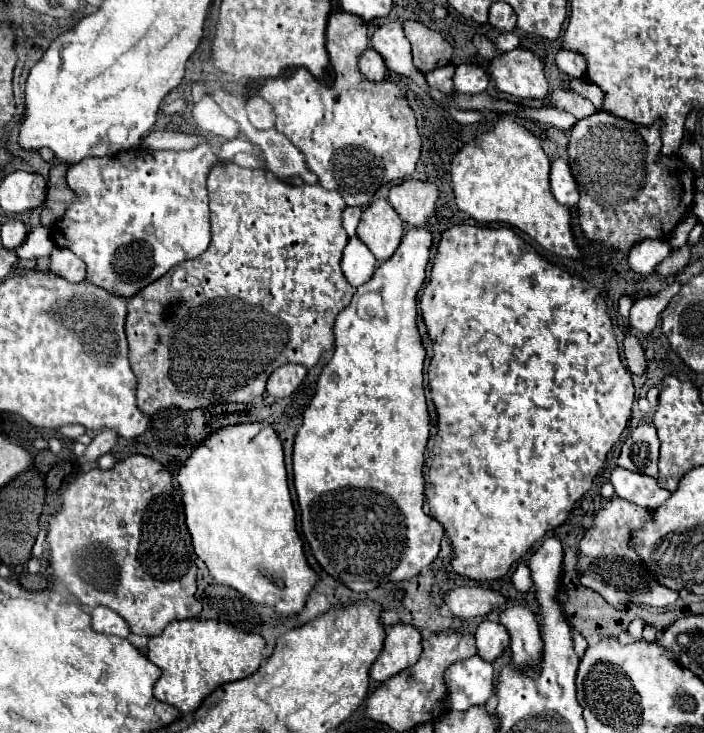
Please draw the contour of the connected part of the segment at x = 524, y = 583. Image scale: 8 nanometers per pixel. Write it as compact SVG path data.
M519 563L511 579L513 579L513 583L515 583L515 587L519 591L529 591L529 587L531 587L533 581L531 581L531 571L529 571L527 563Z

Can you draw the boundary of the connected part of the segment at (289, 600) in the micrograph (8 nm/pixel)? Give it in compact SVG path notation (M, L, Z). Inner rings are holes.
M243 423L213 433L179 469L177 481L183 491L185 517L195 553L205 561L211 577L219 585L237 589L255 603L271 605L281 617L301 613L319 575L307 563L303 541L297 533L297 515L289 493L285 457L273 427L269 423Z

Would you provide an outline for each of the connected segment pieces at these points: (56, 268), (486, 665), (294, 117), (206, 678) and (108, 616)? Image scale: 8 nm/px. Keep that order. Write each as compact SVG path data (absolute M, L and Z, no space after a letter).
M57 247L53 253L51 253L51 265L49 269L65 279L69 279L71 283L77 283L81 279L85 279L87 275L87 267L81 259L77 259L77 255L69 249L61 249Z
M473 655L459 663L453 663L445 671L445 699L441 705L445 709L465 711L471 705L485 703L493 693L493 663L485 661L481 655Z
M335 11L327 23L327 53L331 59L331 67L335 69L335 83L327 85L317 81L307 69L297 69L287 77L267 79L261 87L259 95L269 101L275 109L277 121L275 129L283 133L303 155L305 165L319 177L319 183L325 189L335 189L343 195L347 205L369 205L373 201L375 191L383 183L391 183L395 179L403 179L413 175L415 165L419 161L421 137L417 131L415 115L403 95L403 91L389 81L369 83L357 71L357 59L367 49L367 25L361 17L345 11Z
M173 621L171 627L167 627L159 637L153 637L147 645L149 661L161 669L161 677L153 687L153 695L155 699L179 709L181 715L191 713L219 685L253 675L263 661L263 647L265 639L261 635L235 631L219 621Z
M95 607L91 609L91 625L95 631L99 633L107 633L107 635L117 635L117 637L129 637L129 623L117 615L113 609L109 607Z

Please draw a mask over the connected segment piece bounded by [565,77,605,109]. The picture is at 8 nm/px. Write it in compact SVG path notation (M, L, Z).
M568 77L565 84L589 99L597 109L601 108L605 93L599 87L589 83L580 83L578 79L572 77Z

